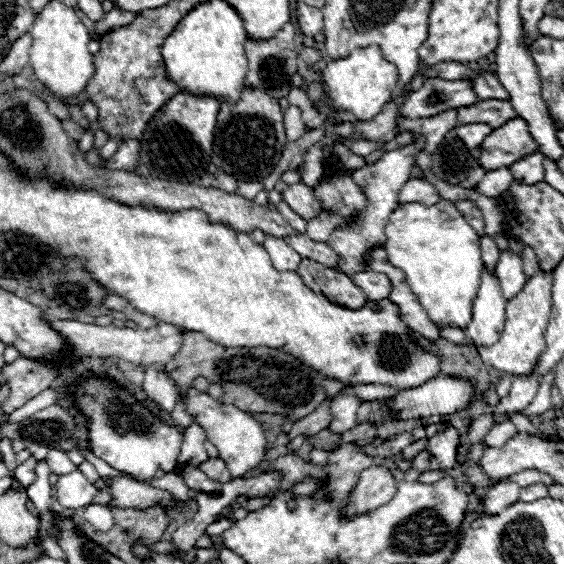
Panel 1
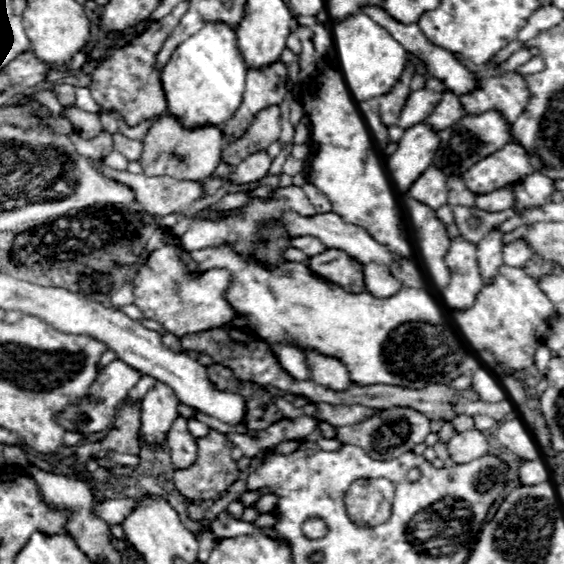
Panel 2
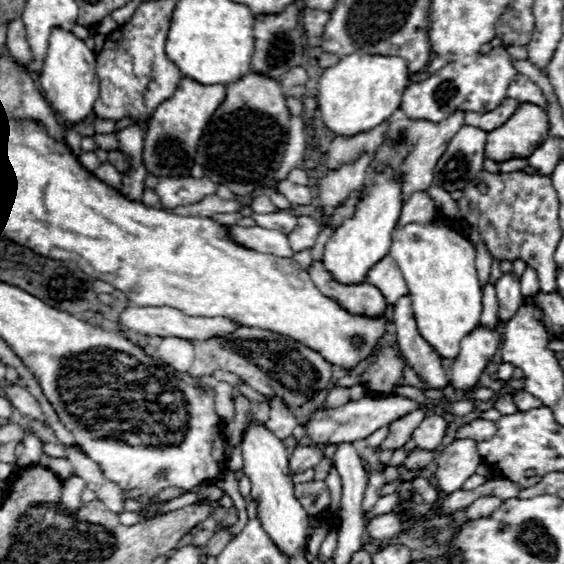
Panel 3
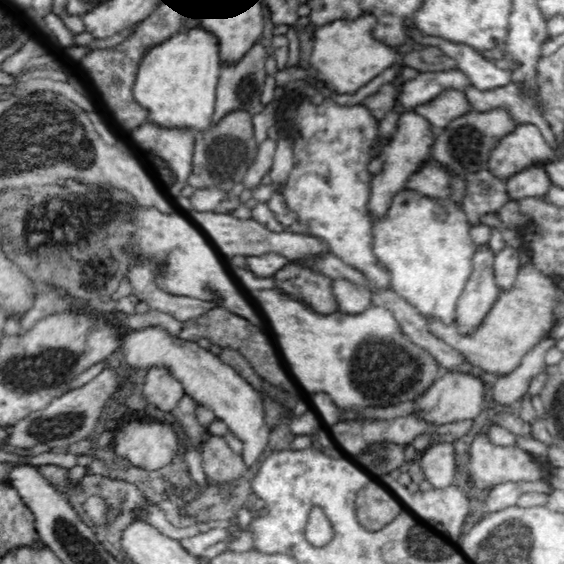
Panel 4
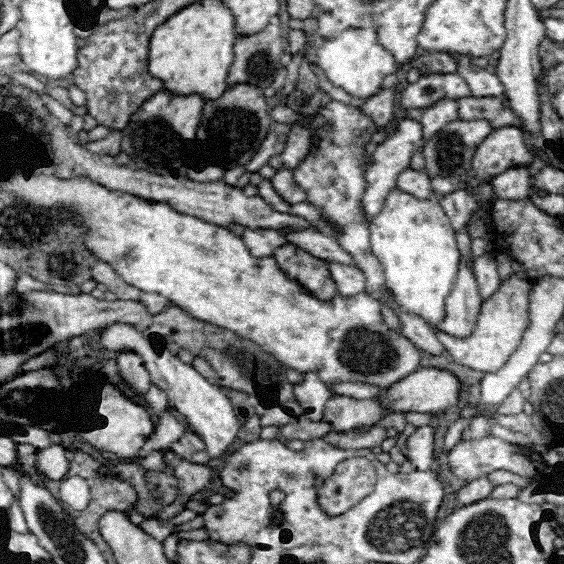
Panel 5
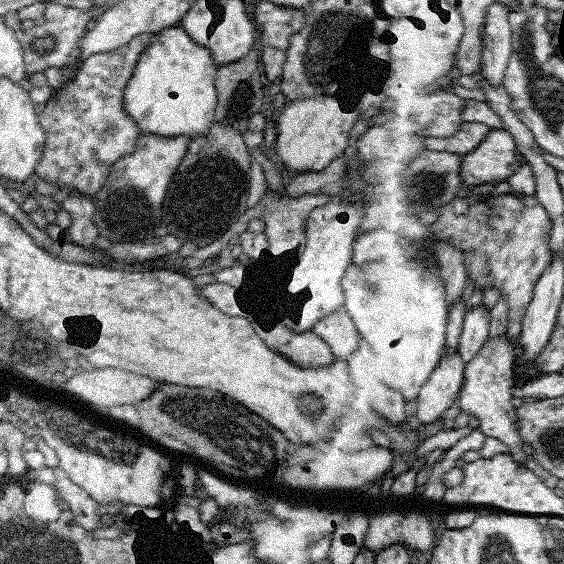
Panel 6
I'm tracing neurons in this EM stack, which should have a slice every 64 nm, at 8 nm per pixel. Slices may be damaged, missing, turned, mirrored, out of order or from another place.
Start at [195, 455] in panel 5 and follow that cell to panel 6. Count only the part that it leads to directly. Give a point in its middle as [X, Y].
[209, 510]

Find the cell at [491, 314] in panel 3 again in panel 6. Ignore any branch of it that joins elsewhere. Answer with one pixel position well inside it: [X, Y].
[455, 318]

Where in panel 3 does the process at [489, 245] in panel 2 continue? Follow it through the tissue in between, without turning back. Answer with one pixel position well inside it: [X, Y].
[509, 297]

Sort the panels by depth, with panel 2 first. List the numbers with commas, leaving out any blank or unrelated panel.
2, 4, 5, 1, 6, 3

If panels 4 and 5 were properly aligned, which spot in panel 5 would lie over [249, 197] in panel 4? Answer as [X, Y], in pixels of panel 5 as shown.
[254, 174]

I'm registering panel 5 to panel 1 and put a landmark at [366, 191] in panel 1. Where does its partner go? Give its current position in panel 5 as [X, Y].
[360, 174]

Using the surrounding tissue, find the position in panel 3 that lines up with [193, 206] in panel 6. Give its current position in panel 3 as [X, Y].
[227, 153]

